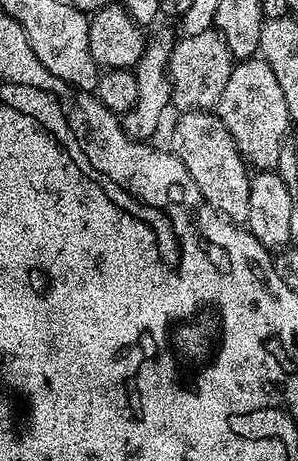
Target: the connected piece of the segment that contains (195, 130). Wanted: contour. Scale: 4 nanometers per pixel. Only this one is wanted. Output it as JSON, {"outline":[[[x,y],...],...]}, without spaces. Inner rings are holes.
{"outline":[[[187,110],[177,115],[174,127],[170,130],[169,149],[188,168],[188,176],[196,180],[196,188],[204,196],[204,200],[231,222],[245,223],[248,216],[248,188],[251,175],[246,174],[248,163],[238,153],[236,140],[232,140],[232,132],[224,128],[217,113],[207,110]]]}

